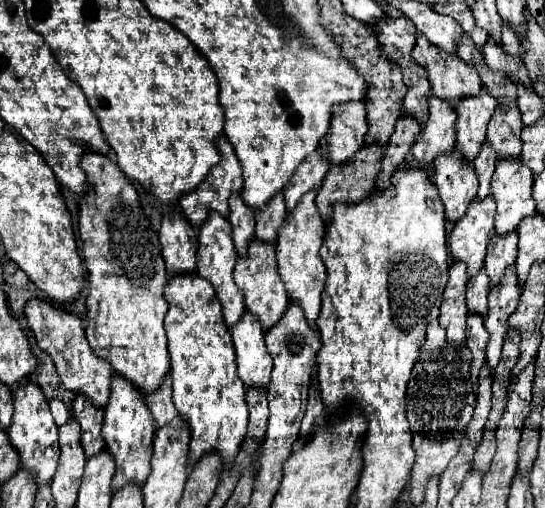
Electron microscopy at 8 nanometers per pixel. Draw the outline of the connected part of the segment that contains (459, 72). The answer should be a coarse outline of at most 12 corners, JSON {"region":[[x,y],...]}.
{"region":[[417,34],[413,58],[433,94],[457,106],[481,92],[475,68]]}

